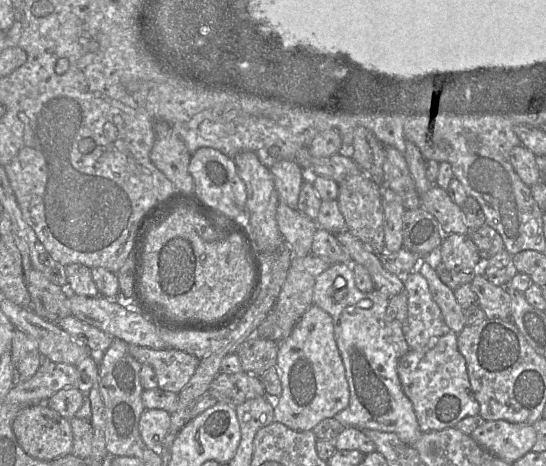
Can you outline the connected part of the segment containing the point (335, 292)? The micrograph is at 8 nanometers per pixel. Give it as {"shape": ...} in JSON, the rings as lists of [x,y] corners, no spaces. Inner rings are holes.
{"shape":[[[342,262],[330,264],[316,277],[312,303],[332,318],[336,344],[349,385],[349,405],[334,418],[344,427],[395,433],[402,442],[413,447],[423,432],[398,377],[398,361],[409,347],[401,323],[392,316],[389,300],[376,288],[369,293],[359,291],[351,264]]]}

